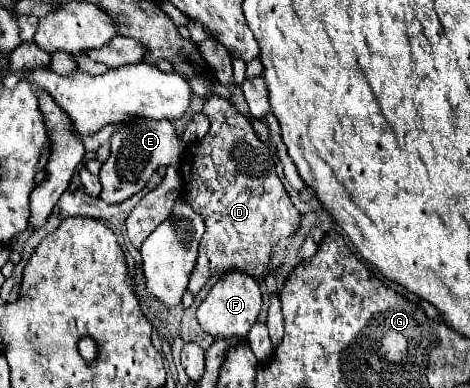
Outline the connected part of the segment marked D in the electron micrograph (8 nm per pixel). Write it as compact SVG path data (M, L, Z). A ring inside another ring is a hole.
M210 96L202 112L210 120L210 130L200 142L194 142L186 148L184 162L180 166L180 174L186 190L184 198L198 214L204 216L206 222L206 234L202 236L198 260L190 274L190 284L188 284L188 290L192 294L198 294L202 286L208 282L208 278L218 276L222 274L222 270L230 270L230 268L238 268L250 276L260 278L270 262L272 246L282 238L294 234L300 228L300 220L302 220L302 214L292 204L286 188L278 178L276 162L270 156L268 146L258 140L248 118L220 96Z

